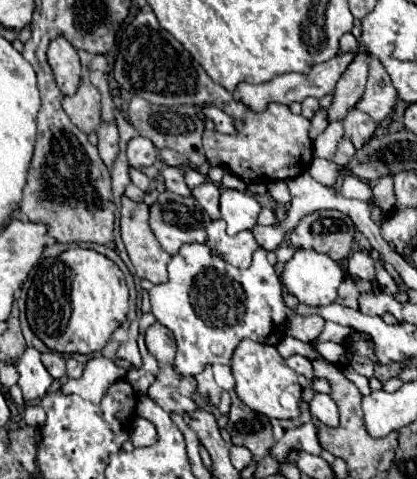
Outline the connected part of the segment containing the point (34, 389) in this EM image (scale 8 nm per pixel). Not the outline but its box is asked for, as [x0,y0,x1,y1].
[16,346,54,404]

